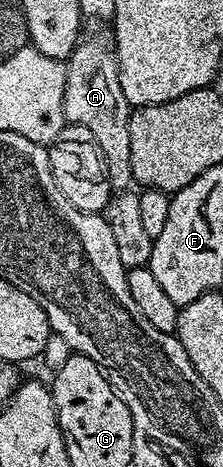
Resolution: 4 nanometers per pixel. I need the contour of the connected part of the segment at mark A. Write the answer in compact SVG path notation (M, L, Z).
M96 26L93 32L85 31L81 35L76 48L66 61L66 94L64 95L64 118L69 124L86 126L90 134L94 134L94 142L102 150L106 162L108 181L114 192L127 191L133 185L133 167L130 166L130 118L133 109L126 94L122 94L122 82L118 74L118 58L116 57L116 34L111 27Z

